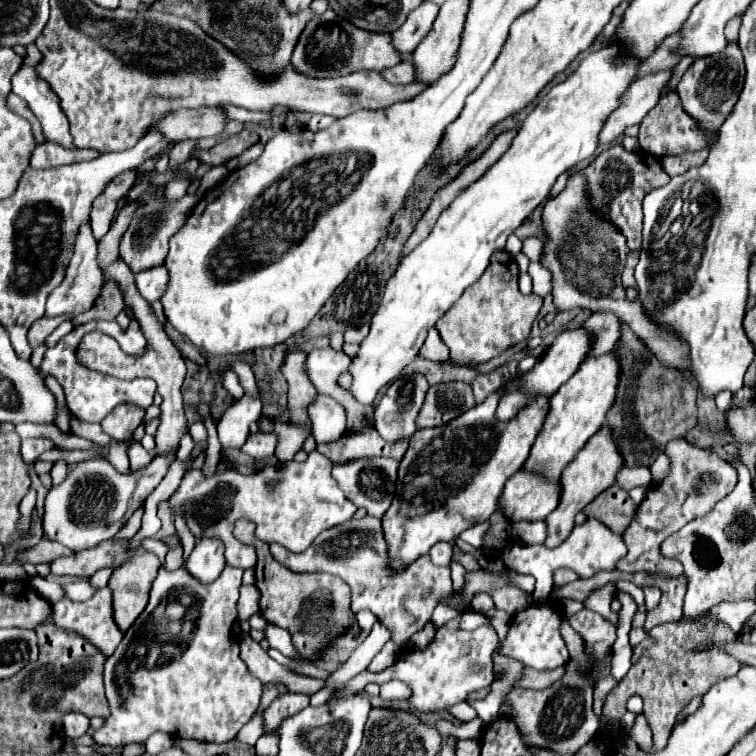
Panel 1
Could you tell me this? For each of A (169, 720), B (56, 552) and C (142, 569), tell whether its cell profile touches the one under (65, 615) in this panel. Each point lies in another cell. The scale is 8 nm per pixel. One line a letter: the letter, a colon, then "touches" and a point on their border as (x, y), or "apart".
A: touches (116, 646)
B: apart
C: touches (112, 610)

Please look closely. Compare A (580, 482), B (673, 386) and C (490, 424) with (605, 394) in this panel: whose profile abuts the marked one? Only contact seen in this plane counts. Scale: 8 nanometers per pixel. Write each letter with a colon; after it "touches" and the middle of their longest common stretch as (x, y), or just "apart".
A: touches (580, 450)
B: touches (617, 384)
C: touches (539, 433)

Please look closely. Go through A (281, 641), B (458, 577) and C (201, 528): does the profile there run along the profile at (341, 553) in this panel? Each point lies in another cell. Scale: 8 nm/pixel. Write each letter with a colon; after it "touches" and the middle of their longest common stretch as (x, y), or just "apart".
A: apart
B: touches (451, 579)
C: touches (312, 542)

